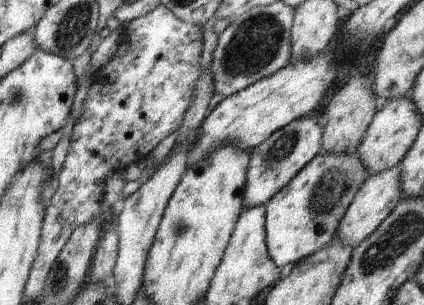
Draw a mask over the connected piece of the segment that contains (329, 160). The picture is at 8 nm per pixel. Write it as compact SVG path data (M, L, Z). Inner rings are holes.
M356 153L318 154L265 206L265 244L276 266L296 265L328 247L335 238L340 220L356 197L368 173Z

